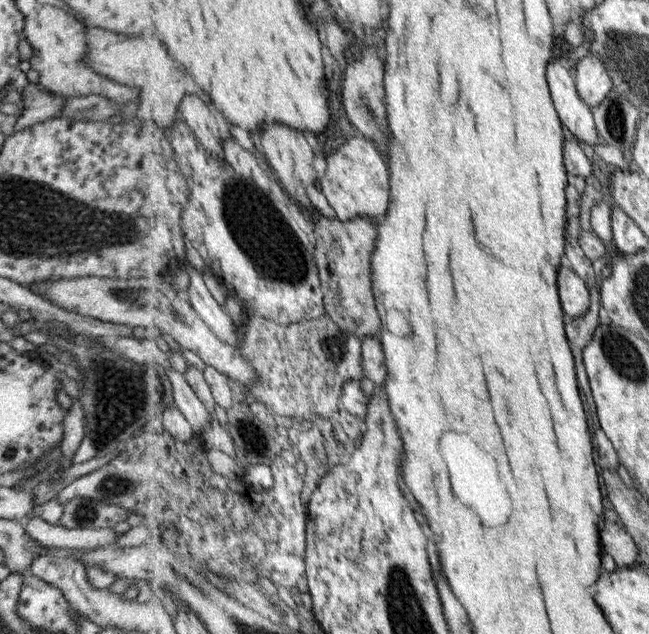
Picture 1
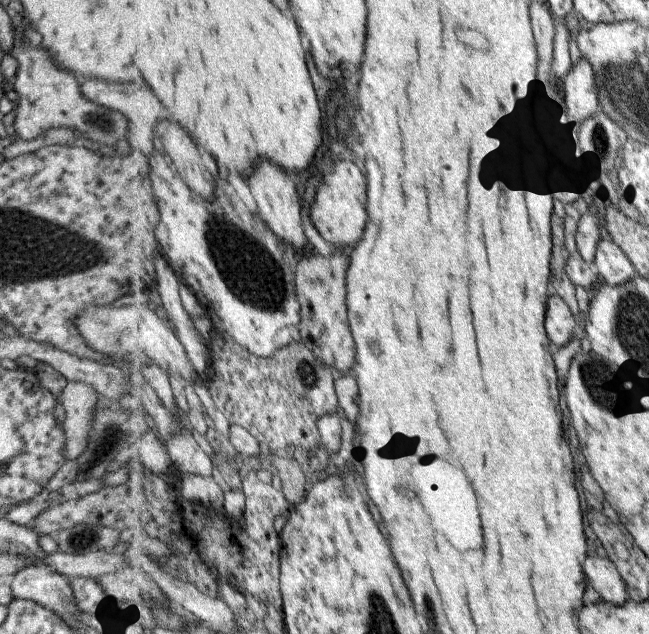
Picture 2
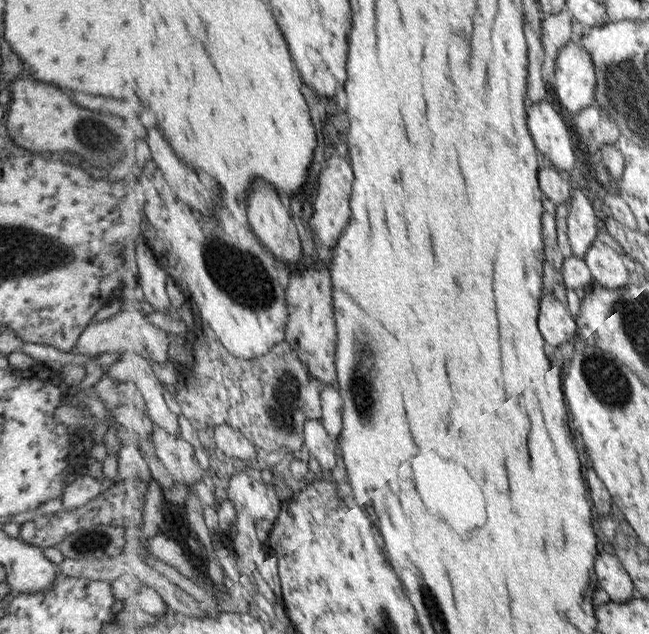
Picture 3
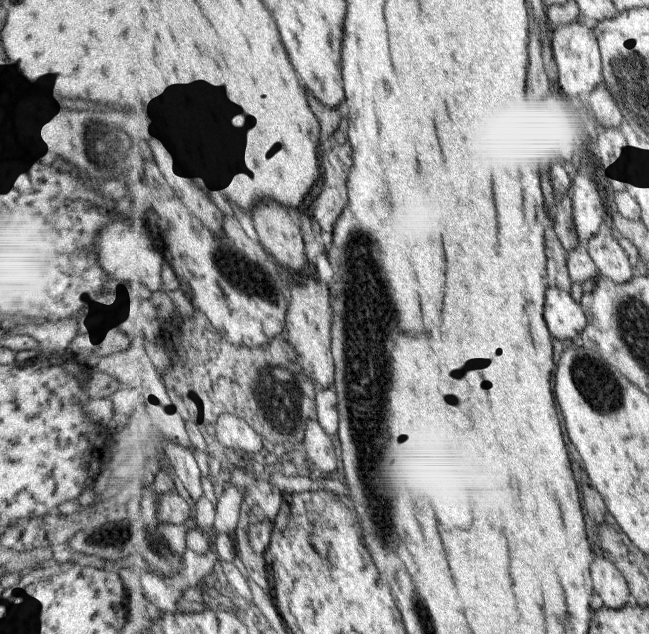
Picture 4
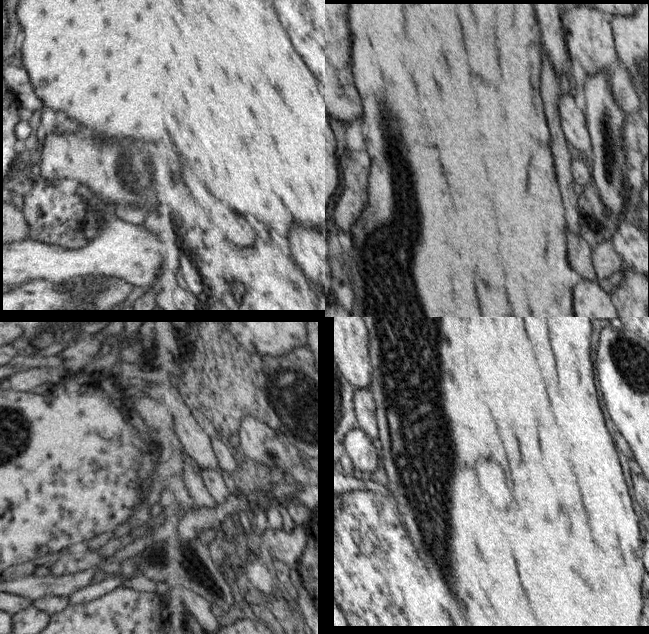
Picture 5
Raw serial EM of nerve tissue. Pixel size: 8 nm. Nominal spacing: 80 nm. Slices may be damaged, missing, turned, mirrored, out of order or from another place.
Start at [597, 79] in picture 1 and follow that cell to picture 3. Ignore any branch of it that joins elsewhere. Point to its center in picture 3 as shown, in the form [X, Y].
[576, 78]

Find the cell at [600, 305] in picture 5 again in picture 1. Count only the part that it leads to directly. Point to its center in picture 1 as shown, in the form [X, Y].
[576, 294]

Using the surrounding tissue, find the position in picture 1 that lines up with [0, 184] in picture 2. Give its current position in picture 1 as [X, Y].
[13, 160]

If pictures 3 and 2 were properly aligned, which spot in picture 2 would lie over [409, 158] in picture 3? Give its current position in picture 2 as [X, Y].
[415, 154]

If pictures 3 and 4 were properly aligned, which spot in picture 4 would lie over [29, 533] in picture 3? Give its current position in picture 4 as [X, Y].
[35, 529]

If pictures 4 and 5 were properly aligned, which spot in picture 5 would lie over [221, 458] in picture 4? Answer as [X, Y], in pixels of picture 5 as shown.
[254, 473]

